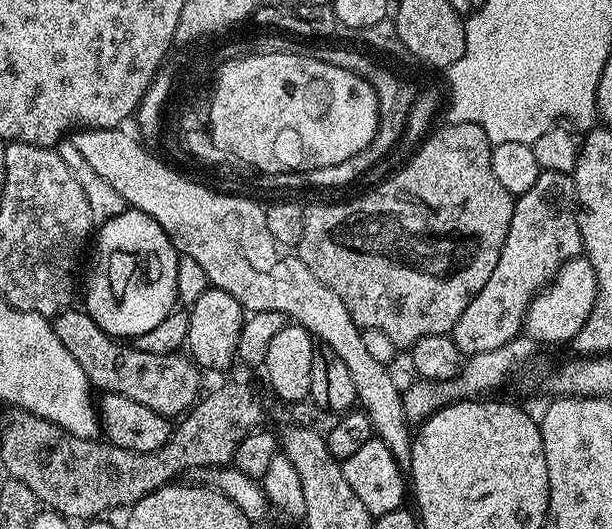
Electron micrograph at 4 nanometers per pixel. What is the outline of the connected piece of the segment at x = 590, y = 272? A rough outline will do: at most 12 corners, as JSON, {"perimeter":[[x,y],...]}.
{"perimeter":[[588,259],[567,260],[538,291],[524,334],[576,340],[596,296]]}

